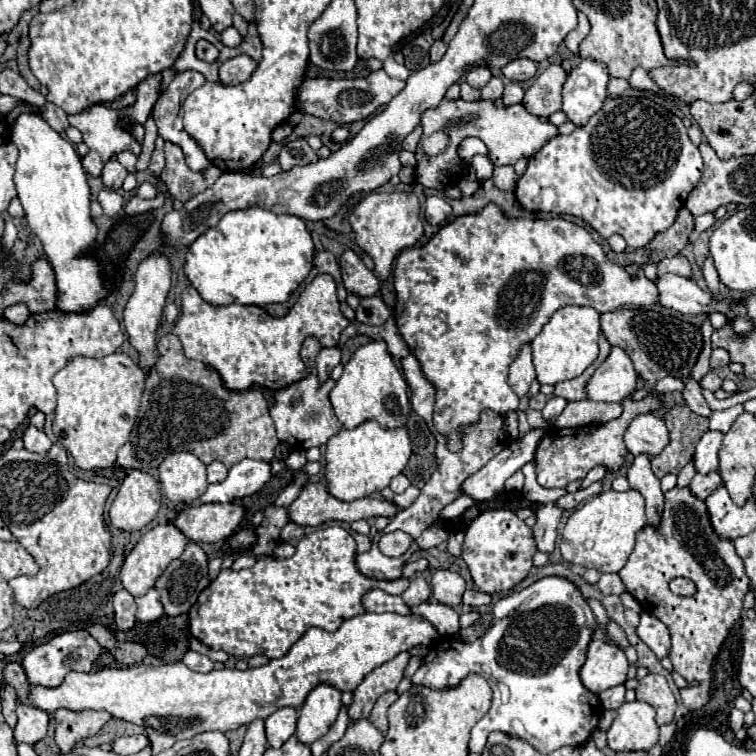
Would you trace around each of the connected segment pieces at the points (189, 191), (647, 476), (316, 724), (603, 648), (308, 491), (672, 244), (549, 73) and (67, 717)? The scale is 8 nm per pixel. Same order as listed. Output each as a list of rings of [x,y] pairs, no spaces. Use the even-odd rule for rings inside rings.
[[[169,141],[165,143],[165,157],[167,157],[167,163],[161,173],[161,179],[167,185],[173,199],[179,199],[179,201],[187,201],[189,197],[195,197],[203,189],[211,187],[223,173],[215,165],[209,165],[207,169],[203,169],[203,173],[195,173],[193,169],[187,169],[183,151]]]
[[[641,453],[633,459],[633,463],[627,471],[627,481],[629,481],[631,489],[639,491],[645,497],[647,523],[659,525],[659,517],[663,511],[663,491],[661,491],[661,479],[655,477],[655,473],[651,471],[649,455]]]
[[[327,683],[317,685],[307,695],[305,703],[299,709],[297,733],[295,733],[299,741],[311,745],[315,739],[323,737],[337,719],[339,709],[341,709],[341,691]]]
[[[593,639],[589,643],[589,651],[587,651],[587,661],[581,667],[581,681],[583,685],[591,691],[591,693],[601,693],[605,689],[611,689],[615,685],[625,683],[627,679],[627,669],[629,669],[629,661],[623,653],[623,649],[619,649],[617,645],[611,645],[607,639]]]
[[[309,483],[305,485],[303,493],[291,503],[289,507],[289,519],[295,521],[297,525],[311,525],[311,527],[317,527],[325,521],[345,521],[345,523],[353,523],[353,521],[359,521],[359,519],[371,519],[371,517],[395,517],[395,513],[399,511],[399,507],[393,503],[393,501],[387,501],[387,499],[375,499],[375,497],[361,497],[361,499],[355,499],[355,501],[339,501],[335,499],[329,489],[323,485],[323,483]]]
[[[681,207],[677,221],[663,233],[655,235],[655,239],[645,245],[643,249],[615,253],[611,247],[603,247],[609,261],[617,265],[645,265],[645,263],[659,263],[663,257],[675,257],[687,243],[689,235],[695,229],[695,217],[687,207]]]
[[[559,63],[549,65],[525,91],[523,105],[533,115],[553,115],[555,111],[561,111],[561,87],[565,83],[565,69]]]
[[[57,709],[55,721],[57,721],[57,747],[61,753],[67,753],[77,741],[83,741],[91,735],[95,735],[107,721],[111,719],[105,711],[69,711],[69,709]]]

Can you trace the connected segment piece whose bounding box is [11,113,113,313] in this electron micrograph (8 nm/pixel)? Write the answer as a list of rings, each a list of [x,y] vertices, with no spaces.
[[[37,113],[17,117],[11,143],[19,149],[15,167],[17,197],[25,209],[27,225],[43,243],[47,261],[55,271],[57,309],[81,313],[97,307],[97,303],[111,293],[113,283],[107,279],[101,263],[89,255],[89,247],[97,237],[97,225],[91,217],[91,189],[81,157],[73,143],[55,133]]]

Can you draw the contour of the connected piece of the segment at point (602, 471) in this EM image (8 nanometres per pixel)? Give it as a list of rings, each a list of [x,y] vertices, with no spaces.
[[[597,465],[595,469],[591,469],[591,471],[587,473],[587,477],[585,477],[583,483],[581,483],[581,489],[583,489],[583,487],[589,487],[589,485],[595,483],[595,481],[601,481],[605,475],[607,475],[607,467],[605,467],[605,465]]]

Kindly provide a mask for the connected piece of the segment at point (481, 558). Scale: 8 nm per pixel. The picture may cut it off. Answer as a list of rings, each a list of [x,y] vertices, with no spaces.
[[[509,509],[483,511],[465,531],[463,543],[463,561],[469,567],[469,573],[475,585],[483,593],[507,593],[519,585],[533,567],[533,555],[537,551],[533,531]]]

